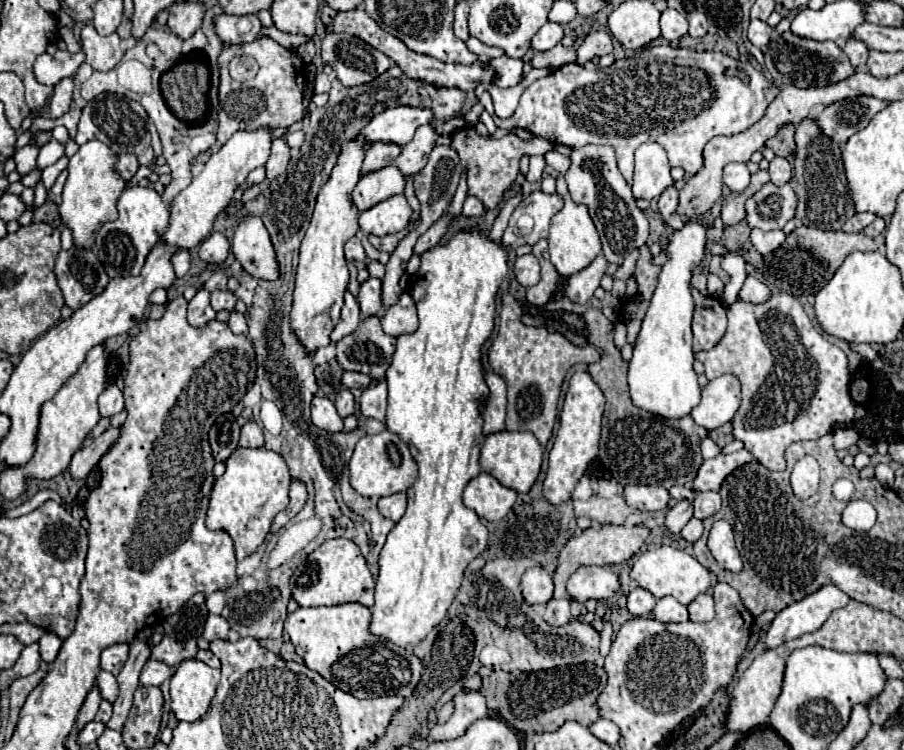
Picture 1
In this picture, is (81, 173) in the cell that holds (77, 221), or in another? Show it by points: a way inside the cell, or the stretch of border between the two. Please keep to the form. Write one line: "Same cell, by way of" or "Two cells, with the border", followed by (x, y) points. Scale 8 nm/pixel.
Same cell, by way of (84, 197)

